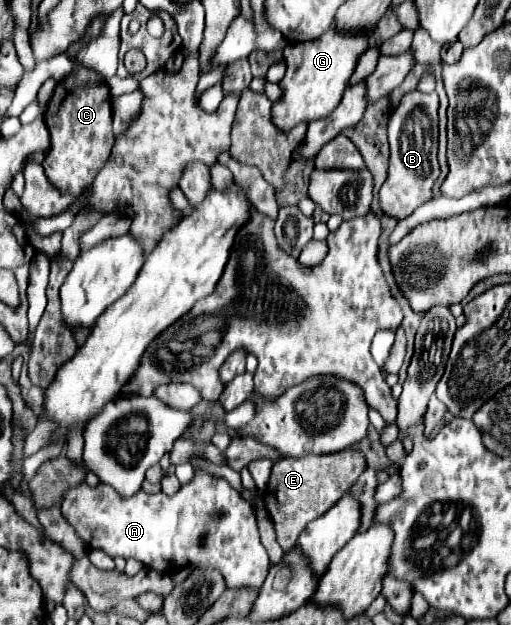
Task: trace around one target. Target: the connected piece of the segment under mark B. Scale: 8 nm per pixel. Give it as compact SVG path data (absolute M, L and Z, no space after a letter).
M409 91L403 95L399 107L391 113L387 135L391 145L391 163L389 175L379 191L379 201L387 215L403 219L411 215L421 203L431 199L431 185L439 175L437 165L437 145L439 145L439 131L437 131L437 107L439 97L437 93L421 93Z

